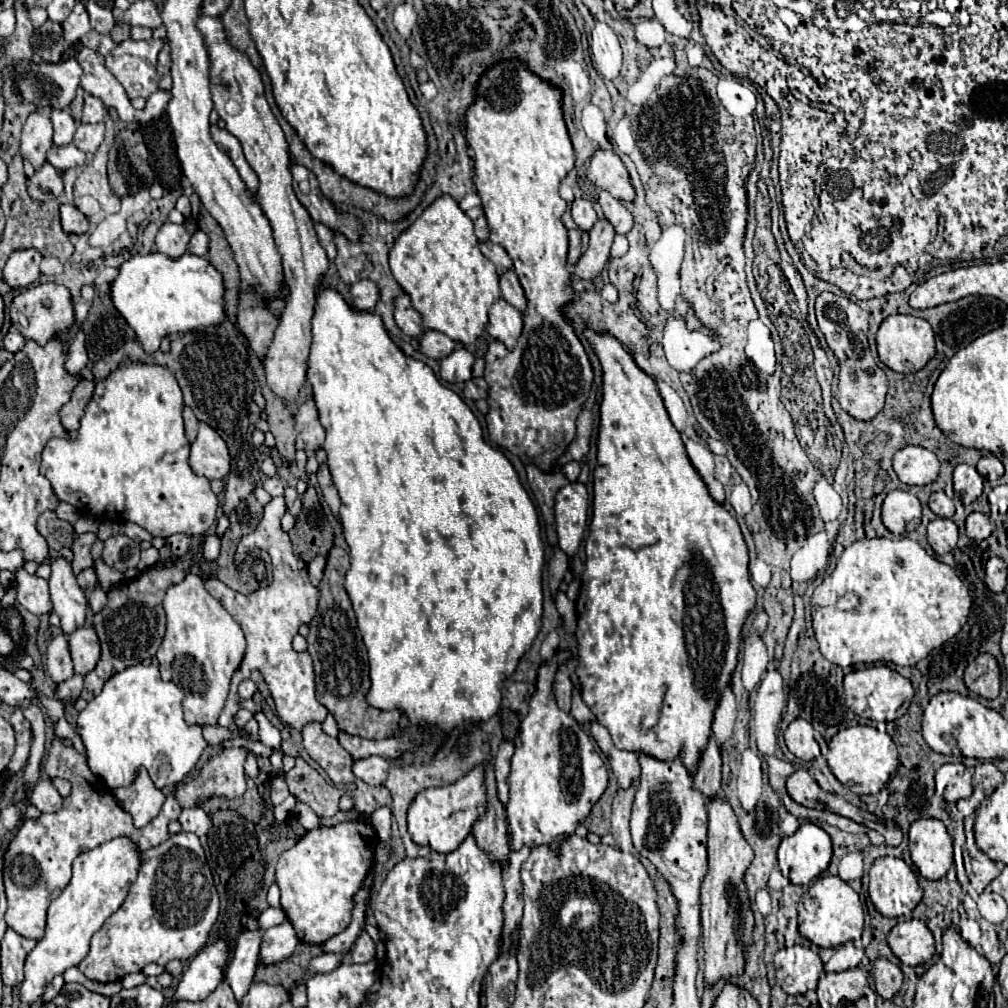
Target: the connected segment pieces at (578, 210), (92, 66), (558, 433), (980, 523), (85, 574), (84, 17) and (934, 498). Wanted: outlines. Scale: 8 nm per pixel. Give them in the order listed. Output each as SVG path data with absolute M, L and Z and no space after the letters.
M574 199L572 201L572 219L582 231L590 231L596 223L596 211L590 199Z
M84 47L76 55L76 59L84 71L80 77L80 85L84 87L84 91L90 95L96 95L106 107L112 107L124 123L136 123L136 109L132 107L118 79L104 67L100 55Z
M506 59L504 63L494 63L488 71L484 71L484 75L480 75L480 83L476 85L476 101L472 103L472 107L468 107L468 115L466 115L466 139L468 139L468 145L470 145L472 153L474 153L474 187L476 187L478 195L480 195L480 199L482 199L482 209L486 213L486 221L488 221L488 229L490 229L490 241L502 245L506 249L506 253L512 257L514 271L516 271L516 275L518 275L518 279L520 279L520 283L524 287L526 299L528 299L528 309L524 313L524 331L522 331L522 335L518 339L518 345L512 351L508 351L502 343L492 341L490 347L488 347L488 353L484 357L486 359L484 379L490 385L490 393L488 393L490 413L486 417L490 439L496 445L506 447L508 451L516 453L524 463L536 463L542 471L550 471L552 465L556 463L556 459L566 451L566 447L574 439L576 417L578 417L578 413L582 409L582 403L586 401L586 397L590 393L592 379L594 379L588 355L586 355L582 343L578 341L574 329L568 325L568 321L562 315L562 305L566 305L568 301L574 299L574 291L570 287L570 281L572 281L570 273L566 271L568 233L566 233L566 227L560 221L562 213L566 211L566 201L558 195L558 187L560 187L560 181L566 177L566 173L574 169L576 155L574 155L574 147L572 147L572 141L570 141L570 135L568 135L568 129L566 129L566 123L564 123L564 115L562 115L562 91L560 91L560 87L556 87L550 81L542 79L540 75L528 71L528 65L520 63L520 59Z
M970 513L966 519L966 535L974 541L984 541L994 529L994 523L984 513Z
M92 567L90 569L84 569L76 579L78 579L78 585L82 589L92 589L92 587L98 585L98 577L96 577L96 571Z
M76 3L74 11L70 13L70 17L62 23L62 29L64 29L64 39L68 43L74 43L78 41L80 37L84 37L92 27L90 27L90 21L88 21L88 13L86 13L86 7L82 3Z
M944 491L932 493L928 505L938 517L952 517L954 515L954 501Z

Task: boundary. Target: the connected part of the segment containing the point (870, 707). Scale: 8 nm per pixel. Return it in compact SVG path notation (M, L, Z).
M878 665L878 667L866 667L844 675L844 696L846 706L858 717L872 719L872 721L894 721L908 711L914 697L914 689L910 679L902 677L898 671L886 665Z

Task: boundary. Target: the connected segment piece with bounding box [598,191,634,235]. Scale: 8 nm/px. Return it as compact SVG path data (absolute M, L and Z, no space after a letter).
M602 191L602 193L600 193L600 197L598 197L598 203L602 205L604 217L614 225L616 233L626 235L626 233L632 229L634 217L632 217L632 213L624 207L624 203L622 203L622 201L614 199L608 191Z

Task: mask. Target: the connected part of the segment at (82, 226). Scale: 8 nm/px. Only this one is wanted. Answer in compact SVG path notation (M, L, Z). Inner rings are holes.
M70 203L60 205L60 221L62 221L62 229L66 233L76 233L82 235L88 229L88 219Z

